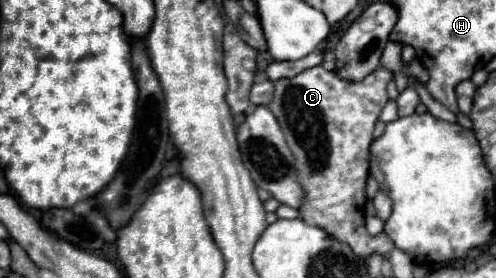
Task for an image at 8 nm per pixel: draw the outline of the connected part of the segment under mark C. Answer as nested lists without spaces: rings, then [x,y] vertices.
[[[385,67],[375,69],[359,83],[349,83],[339,79],[333,71],[303,71],[291,79],[275,81],[275,93],[269,103],[269,109],[275,113],[283,135],[289,143],[289,149],[295,155],[295,169],[299,171],[299,183],[307,193],[307,201],[301,207],[301,219],[309,225],[325,229],[335,239],[347,243],[355,255],[369,257],[371,253],[389,253],[393,241],[389,237],[371,237],[365,229],[365,181],[369,175],[369,145],[373,141],[373,127],[379,119],[383,105],[387,103],[387,83],[391,81],[391,71]]]

